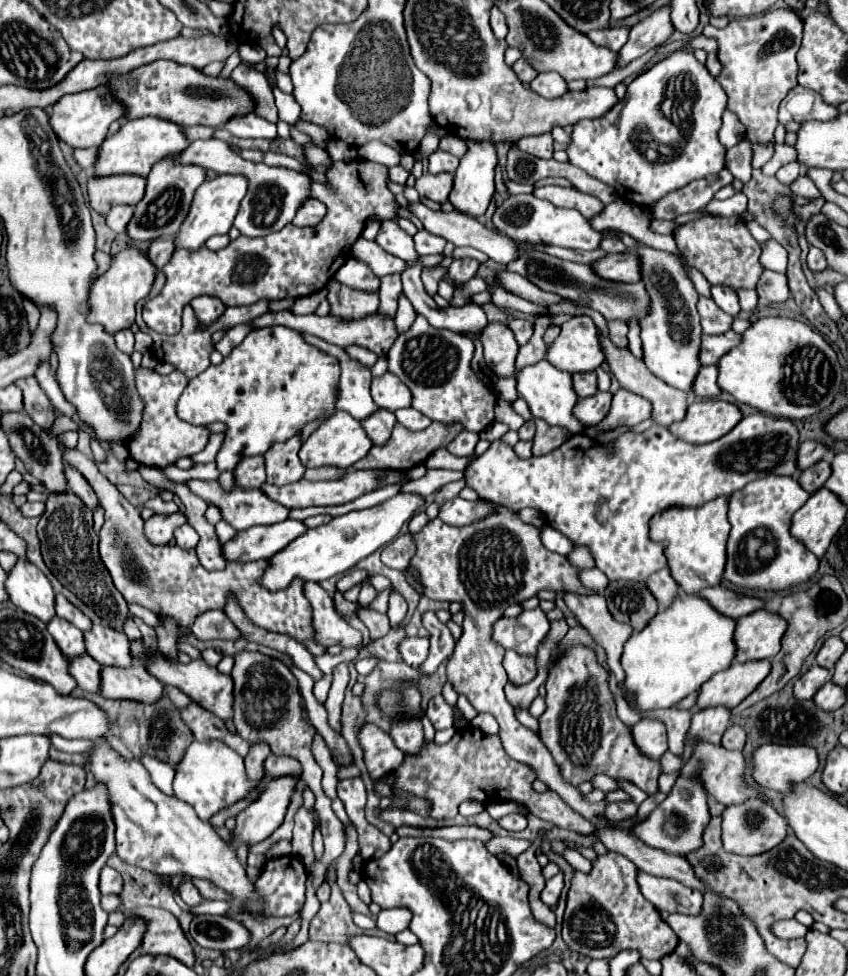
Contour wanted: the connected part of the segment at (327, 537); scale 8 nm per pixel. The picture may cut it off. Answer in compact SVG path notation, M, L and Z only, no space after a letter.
M395 495L381 505L363 511L351 511L347 515L331 519L325 525L307 529L301 537L297 537L285 549L281 549L275 557L267 559L269 569L265 569L263 577L259 579L259 585L275 593L279 589L285 589L295 579L321 583L337 573L349 571L361 559L375 553L383 545L391 543L399 535L403 523L413 517L413 513L421 503L423 503L421 495Z

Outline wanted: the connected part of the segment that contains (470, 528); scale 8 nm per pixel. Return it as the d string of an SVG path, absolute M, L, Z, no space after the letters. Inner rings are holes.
M499 505L499 513L495 513L495 517L483 517L483 521L475 521L475 525L467 525L467 527L465 525L453 527L443 523L441 519L433 519L421 533L413 535L413 541L417 545L417 553L411 559L411 565L421 575L421 581L425 585L425 595L437 601L457 601L465 615L461 625L463 635L455 645L453 655L447 659L447 681L453 685L453 689L459 695L465 695L467 701L477 711L491 713L497 719L501 727L499 735L503 739L503 747L507 755L523 765L529 765L535 771L537 779L543 781L551 791L555 791L565 801L565 805L575 809L581 817L587 817L587 821L595 825L595 837L609 851L625 855L641 871L647 871L657 877L677 879L691 889L699 889L701 893L709 891L695 877L691 865L687 865L687 859L675 857L671 853L663 853L661 849L651 849L649 845L643 845L643 841L635 841L635 837L631 837L629 827L615 827L603 815L607 801L601 803L585 801L579 789L563 779L557 763L553 761L549 749L539 741L537 733L523 727L515 719L513 705L509 705L509 701L505 699L503 687L507 683L507 673L501 665L505 649L501 645L495 645L491 637L493 623L503 617L503 611L509 605L523 603L525 599L537 595L541 589L551 589L555 593L567 589L571 593L593 595L595 591L589 591L581 585L579 569L573 567L567 561L567 557L547 551L541 543L541 529L523 523L517 511L511 511L503 505ZM481 563L483 563L483 581L479 581Z

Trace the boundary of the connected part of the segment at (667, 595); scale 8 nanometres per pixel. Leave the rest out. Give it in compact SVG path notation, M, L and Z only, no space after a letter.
M663 567L659 573L653 573L649 579L647 579L647 587L651 589L651 593L655 595L655 599L659 601L661 609L669 607L673 597L677 595L679 591L679 585L675 583L675 579L671 577L671 571L669 567Z

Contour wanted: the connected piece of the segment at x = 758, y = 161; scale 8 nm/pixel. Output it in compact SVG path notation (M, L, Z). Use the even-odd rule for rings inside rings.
M769 143L767 147L761 145L753 145L753 169L761 169L773 155L773 143Z

